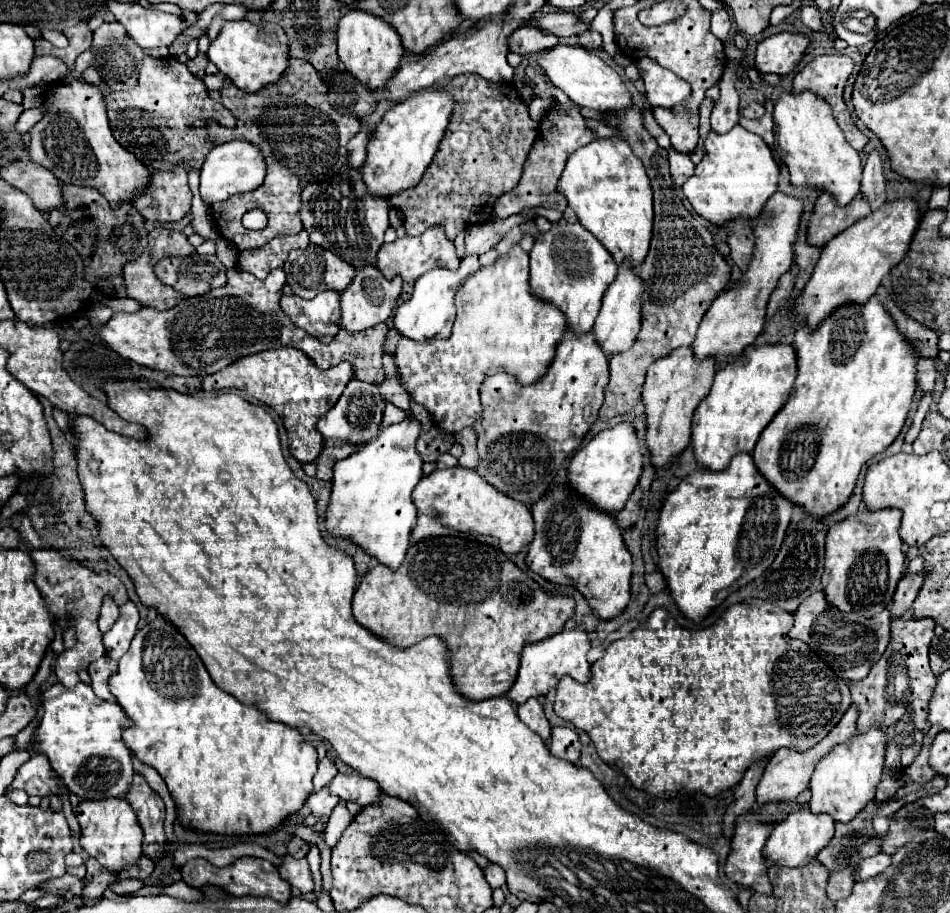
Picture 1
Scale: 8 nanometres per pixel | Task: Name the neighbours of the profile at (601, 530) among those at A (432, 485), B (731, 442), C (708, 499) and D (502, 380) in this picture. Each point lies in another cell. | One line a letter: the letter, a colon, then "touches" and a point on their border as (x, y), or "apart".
A: touches (534, 529)
B: apart
C: apart
D: touches (540, 498)

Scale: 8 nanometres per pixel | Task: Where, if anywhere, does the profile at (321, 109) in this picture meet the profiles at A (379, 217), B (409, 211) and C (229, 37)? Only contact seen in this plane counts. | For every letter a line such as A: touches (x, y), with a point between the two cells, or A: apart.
A: touches (301, 195)
B: apart
C: touches (260, 88)

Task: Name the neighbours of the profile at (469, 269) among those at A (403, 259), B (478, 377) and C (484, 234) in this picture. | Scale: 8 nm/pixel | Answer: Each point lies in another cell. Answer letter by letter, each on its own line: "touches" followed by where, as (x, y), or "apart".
A: touches (430, 270)
B: touches (454, 318)
C: touches (472, 253)

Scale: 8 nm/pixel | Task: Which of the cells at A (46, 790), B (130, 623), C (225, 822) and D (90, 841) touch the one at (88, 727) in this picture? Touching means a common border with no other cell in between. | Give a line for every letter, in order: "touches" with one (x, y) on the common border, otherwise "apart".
A: touches (49, 762)
B: apart
C: touches (126, 728)
D: touches (102, 798)

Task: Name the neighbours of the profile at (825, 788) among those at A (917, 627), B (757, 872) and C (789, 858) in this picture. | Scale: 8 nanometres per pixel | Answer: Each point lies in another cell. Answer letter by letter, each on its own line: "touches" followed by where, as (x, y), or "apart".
A: touches (884, 741)
B: apart
C: touches (820, 813)

